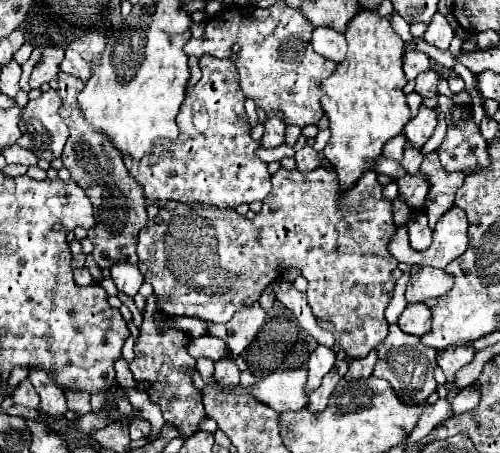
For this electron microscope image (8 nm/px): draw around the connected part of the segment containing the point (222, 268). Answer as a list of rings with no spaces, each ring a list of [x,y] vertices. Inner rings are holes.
[[[279,168],[271,176],[272,189],[263,200],[263,208],[253,219],[239,216],[235,208],[209,208],[209,204],[191,204],[191,212],[179,216],[173,210],[175,206],[165,202],[157,216],[139,232],[139,270],[145,282],[153,286],[157,306],[163,314],[227,322],[241,306],[259,300],[263,288],[275,282],[283,270],[295,266],[309,282],[306,296],[313,314],[335,326],[347,358],[365,358],[377,344],[381,344],[381,340],[385,340],[389,328],[385,308],[395,288],[393,270],[397,268],[397,260],[387,250],[397,228],[393,222],[391,200],[383,196],[383,184],[379,184],[377,174],[365,172],[357,186],[345,194],[339,210],[339,182],[333,170],[315,168],[303,174],[305,181],[298,181],[298,174],[301,172]]]

